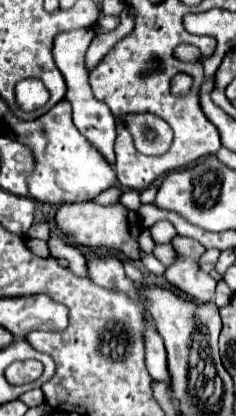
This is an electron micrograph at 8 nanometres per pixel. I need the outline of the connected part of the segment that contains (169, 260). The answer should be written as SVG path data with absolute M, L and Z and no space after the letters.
M155 245L155 249L153 249L153 255L165 265L165 267L169 267L169 265L173 265L175 261L177 261L177 251L173 249L173 245Z

